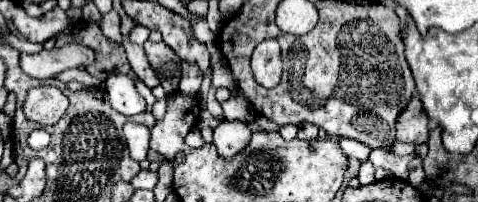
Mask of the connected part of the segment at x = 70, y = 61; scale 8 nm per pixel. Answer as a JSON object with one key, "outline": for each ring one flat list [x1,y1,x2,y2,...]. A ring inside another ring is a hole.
{"outline":[[63,45,63,47,53,47,53,49,43,49,37,55,31,53,21,53,21,69,35,79,47,79,55,77,57,73,71,69,71,67,87,67,95,63,95,51,85,47,85,45]]}

